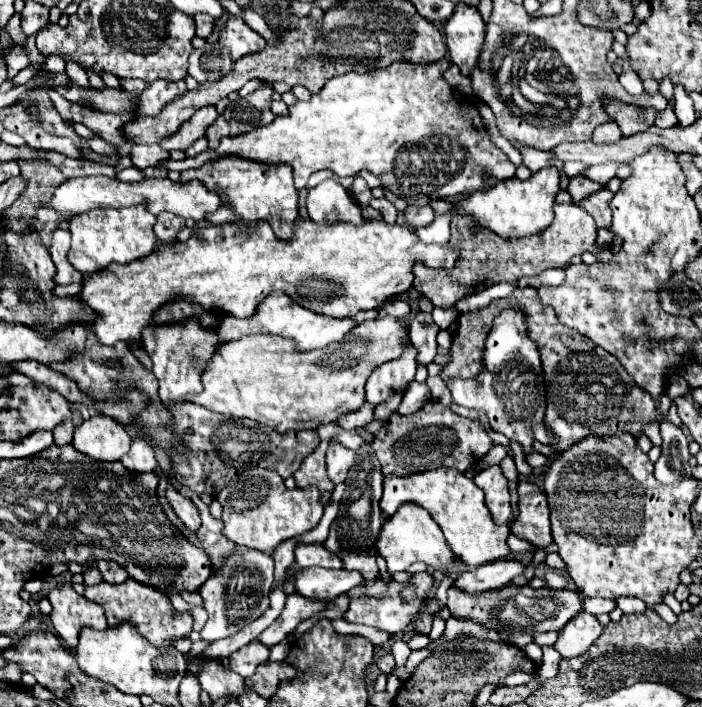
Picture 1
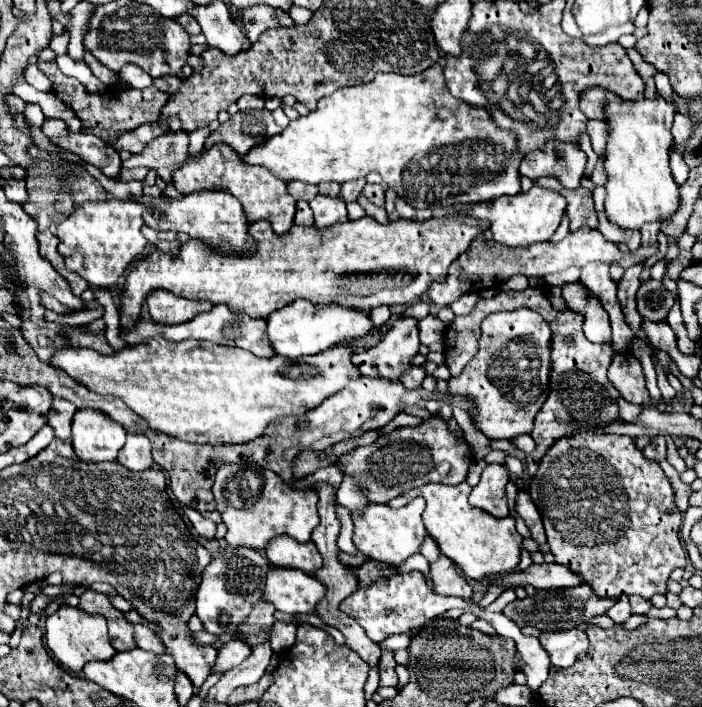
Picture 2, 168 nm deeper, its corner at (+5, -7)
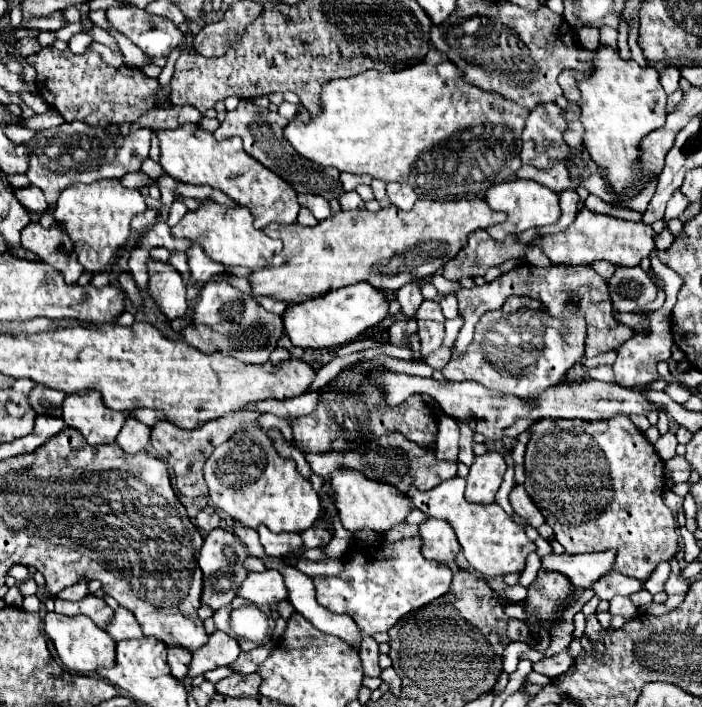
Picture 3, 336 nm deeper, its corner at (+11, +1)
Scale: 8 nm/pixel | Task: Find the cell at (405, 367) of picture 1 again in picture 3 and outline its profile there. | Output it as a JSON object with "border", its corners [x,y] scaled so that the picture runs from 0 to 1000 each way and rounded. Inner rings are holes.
{"border":[[[580,400],[577,406],[571,406],[563,414],[566,426],[571,429],[571,440],[574,446],[591,446],[591,440],[597,437],[597,431],[603,429],[603,417],[600,417],[600,406],[594,400]]]}

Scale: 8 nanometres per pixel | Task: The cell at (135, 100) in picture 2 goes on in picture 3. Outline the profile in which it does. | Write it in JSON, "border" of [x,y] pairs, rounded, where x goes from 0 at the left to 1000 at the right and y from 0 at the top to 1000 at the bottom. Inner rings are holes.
{"border":[[[64,66],[64,69],[56,69],[53,75],[41,78],[38,89],[53,98],[53,129],[56,129],[56,134],[75,154],[81,154],[95,174],[118,171],[130,180],[150,182],[152,177],[172,177],[175,171],[192,171],[198,163],[204,163],[207,157],[215,154],[215,149],[218,149],[215,134],[226,123],[224,112],[212,112],[201,98],[181,95],[181,92],[172,92],[170,98],[155,95],[150,86],[144,86],[141,75],[135,75],[130,69],[124,69],[118,78],[104,78],[98,69],[84,72],[75,66]]]}

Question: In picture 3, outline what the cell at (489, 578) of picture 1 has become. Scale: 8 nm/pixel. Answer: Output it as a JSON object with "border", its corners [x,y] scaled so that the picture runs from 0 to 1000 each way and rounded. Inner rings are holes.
{"border":[[[876,779],[859,782],[830,782],[830,785],[779,785],[771,791],[774,805],[796,808],[813,819],[822,833],[839,833],[856,813],[873,805]]]}

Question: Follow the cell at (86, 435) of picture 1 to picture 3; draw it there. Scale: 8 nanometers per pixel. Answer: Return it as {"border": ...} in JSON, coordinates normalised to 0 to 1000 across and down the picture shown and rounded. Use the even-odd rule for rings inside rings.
{"border":[[[115,553],[115,559],[110,559],[110,556],[95,559],[93,570],[90,570],[90,595],[95,598],[95,604],[115,610],[121,624],[130,629],[164,624],[172,601],[178,598],[178,590],[181,590],[181,584],[167,584],[167,581],[150,576],[150,570],[144,570],[144,559],[138,559],[138,553]]]}

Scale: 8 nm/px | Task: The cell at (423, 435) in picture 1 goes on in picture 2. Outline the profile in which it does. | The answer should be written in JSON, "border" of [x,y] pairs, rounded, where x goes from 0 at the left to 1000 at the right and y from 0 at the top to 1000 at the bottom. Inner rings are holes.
{"border":[[[614,587],[603,593],[600,601],[594,604],[568,604],[554,615],[543,615],[534,627],[523,632],[509,632],[500,641],[483,646],[486,669],[509,675],[517,686],[517,697],[531,711],[551,711],[560,703],[583,692],[600,689],[611,680],[634,686],[660,683],[671,655],[674,655],[671,632],[657,615],[640,607],[637,595],[628,587]],[[628,655],[640,655],[642,661],[634,672],[628,672],[623,663]]]}

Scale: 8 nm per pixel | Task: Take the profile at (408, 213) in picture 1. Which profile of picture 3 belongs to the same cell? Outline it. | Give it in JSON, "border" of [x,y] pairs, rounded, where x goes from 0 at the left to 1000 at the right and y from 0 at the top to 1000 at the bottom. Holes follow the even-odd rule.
{"border":[[[551,259],[551,279],[560,290],[566,290],[574,298],[585,296],[594,284],[594,273],[577,259]]]}

